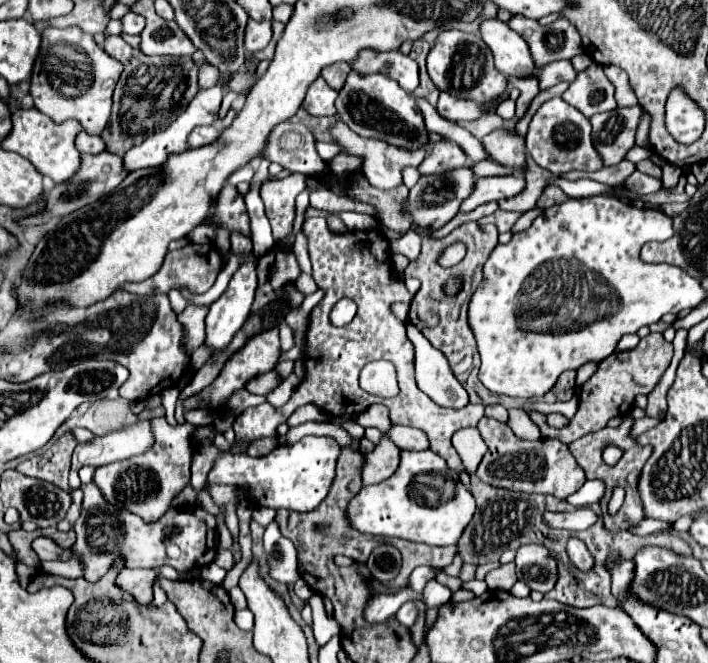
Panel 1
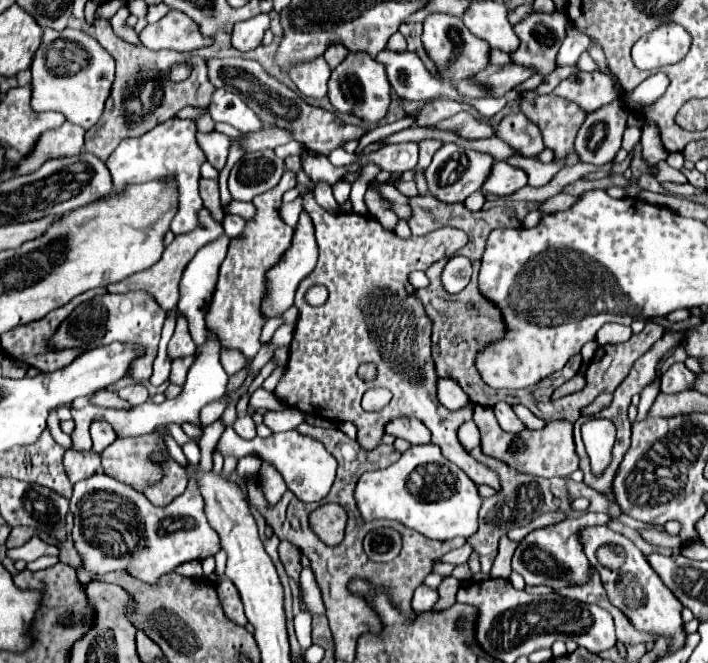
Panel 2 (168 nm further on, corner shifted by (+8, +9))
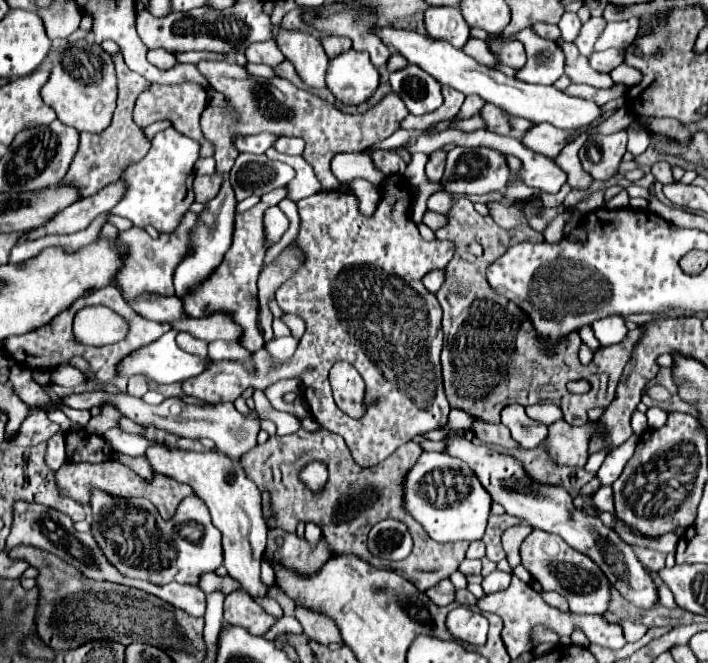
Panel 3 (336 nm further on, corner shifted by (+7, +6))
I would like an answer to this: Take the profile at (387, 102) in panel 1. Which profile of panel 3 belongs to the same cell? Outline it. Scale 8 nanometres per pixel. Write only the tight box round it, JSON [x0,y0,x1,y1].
[326,49,380,105]

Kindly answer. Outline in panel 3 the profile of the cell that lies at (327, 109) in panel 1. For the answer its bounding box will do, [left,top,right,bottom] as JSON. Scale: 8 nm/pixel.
[274,27,328,89]

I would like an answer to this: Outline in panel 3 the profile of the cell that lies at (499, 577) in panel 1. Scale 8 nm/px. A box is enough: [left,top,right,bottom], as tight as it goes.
[502,525,532,569]

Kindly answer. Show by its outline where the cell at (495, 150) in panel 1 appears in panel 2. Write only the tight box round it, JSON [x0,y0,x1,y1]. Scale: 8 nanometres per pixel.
[497,114,545,156]

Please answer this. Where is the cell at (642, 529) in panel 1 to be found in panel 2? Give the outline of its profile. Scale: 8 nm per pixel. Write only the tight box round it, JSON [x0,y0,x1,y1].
[513,512,609,590]

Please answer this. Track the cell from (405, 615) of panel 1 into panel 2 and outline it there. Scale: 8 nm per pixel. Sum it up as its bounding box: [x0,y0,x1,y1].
[411,584,439,612]

